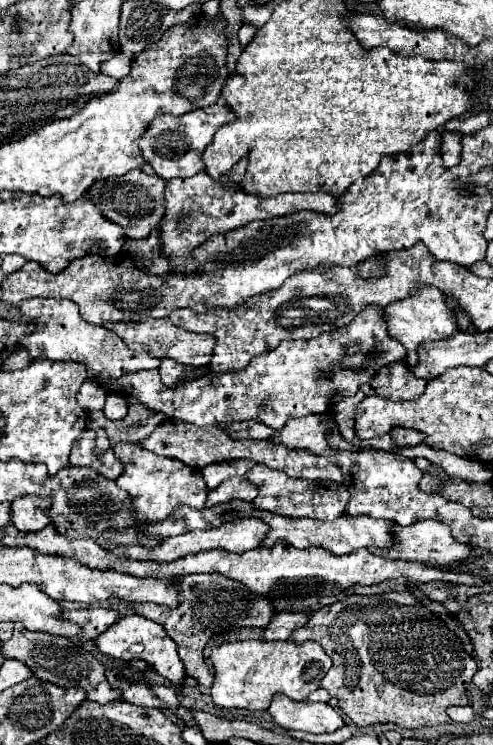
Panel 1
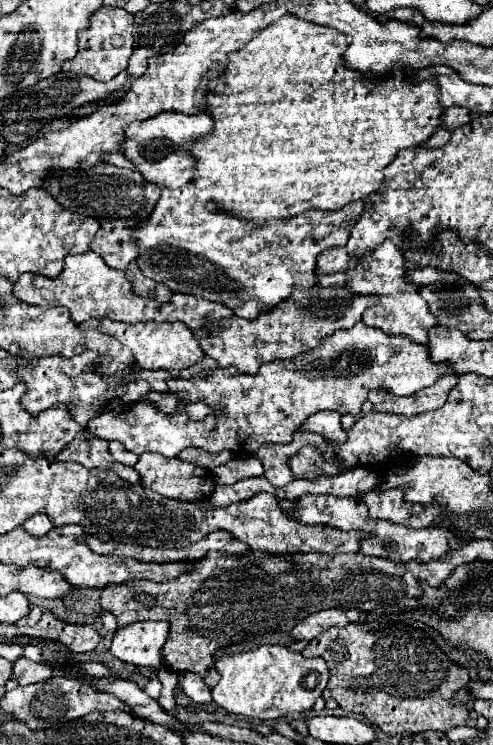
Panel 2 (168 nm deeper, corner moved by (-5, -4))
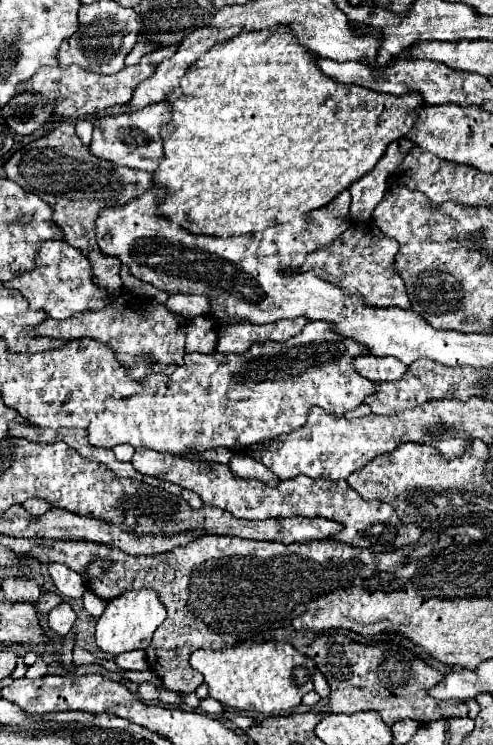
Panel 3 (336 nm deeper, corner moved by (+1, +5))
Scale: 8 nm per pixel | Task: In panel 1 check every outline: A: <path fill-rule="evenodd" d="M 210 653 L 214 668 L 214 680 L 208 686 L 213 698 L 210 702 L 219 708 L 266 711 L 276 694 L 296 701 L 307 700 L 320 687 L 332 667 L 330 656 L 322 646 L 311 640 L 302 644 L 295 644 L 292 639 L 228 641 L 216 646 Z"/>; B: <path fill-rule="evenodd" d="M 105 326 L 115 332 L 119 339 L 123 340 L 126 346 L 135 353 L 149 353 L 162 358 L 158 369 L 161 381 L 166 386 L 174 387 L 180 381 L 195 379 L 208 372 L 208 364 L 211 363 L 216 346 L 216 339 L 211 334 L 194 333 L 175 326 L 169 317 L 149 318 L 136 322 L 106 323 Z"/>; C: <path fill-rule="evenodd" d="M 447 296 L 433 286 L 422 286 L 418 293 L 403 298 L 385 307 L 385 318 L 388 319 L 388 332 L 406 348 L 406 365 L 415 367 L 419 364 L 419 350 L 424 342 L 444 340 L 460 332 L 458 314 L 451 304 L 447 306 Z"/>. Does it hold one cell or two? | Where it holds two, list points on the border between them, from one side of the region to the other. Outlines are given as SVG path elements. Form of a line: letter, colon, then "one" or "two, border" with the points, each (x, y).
A: one
B: two, border (162, 359), (170, 357), (186, 365), (207, 367)
C: one

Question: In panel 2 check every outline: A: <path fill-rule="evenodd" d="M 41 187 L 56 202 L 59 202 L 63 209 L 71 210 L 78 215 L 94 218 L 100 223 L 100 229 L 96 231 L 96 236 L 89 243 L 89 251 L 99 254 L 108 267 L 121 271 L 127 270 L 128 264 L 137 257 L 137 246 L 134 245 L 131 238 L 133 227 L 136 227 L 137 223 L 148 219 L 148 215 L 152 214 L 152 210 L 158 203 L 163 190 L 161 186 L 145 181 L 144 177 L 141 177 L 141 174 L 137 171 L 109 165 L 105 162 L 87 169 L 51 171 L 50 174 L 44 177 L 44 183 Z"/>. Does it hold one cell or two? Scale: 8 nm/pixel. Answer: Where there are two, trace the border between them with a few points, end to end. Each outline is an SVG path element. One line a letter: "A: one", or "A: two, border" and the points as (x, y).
A: one

